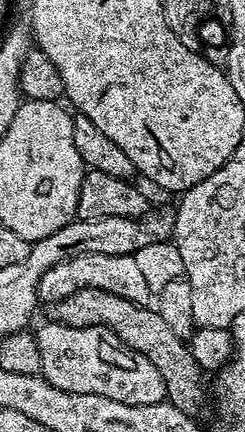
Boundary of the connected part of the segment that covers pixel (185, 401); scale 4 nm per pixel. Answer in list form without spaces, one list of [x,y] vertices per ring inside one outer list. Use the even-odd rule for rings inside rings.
[[[82,288],[74,292],[74,296],[66,296],[66,300],[47,303],[46,316],[48,322],[66,324],[72,328],[87,326],[104,326],[118,336],[118,340],[126,343],[131,350],[136,350],[158,372],[164,381],[164,393],[167,401],[174,404],[182,412],[193,416],[199,415],[204,401],[209,401],[210,390],[204,387],[205,371],[201,370],[198,360],[194,360],[191,345],[185,339],[179,338],[170,328],[170,324],[162,321],[162,316],[151,305],[139,306],[137,302],[126,300],[122,296],[114,296],[114,292],[102,292],[98,288]]]

